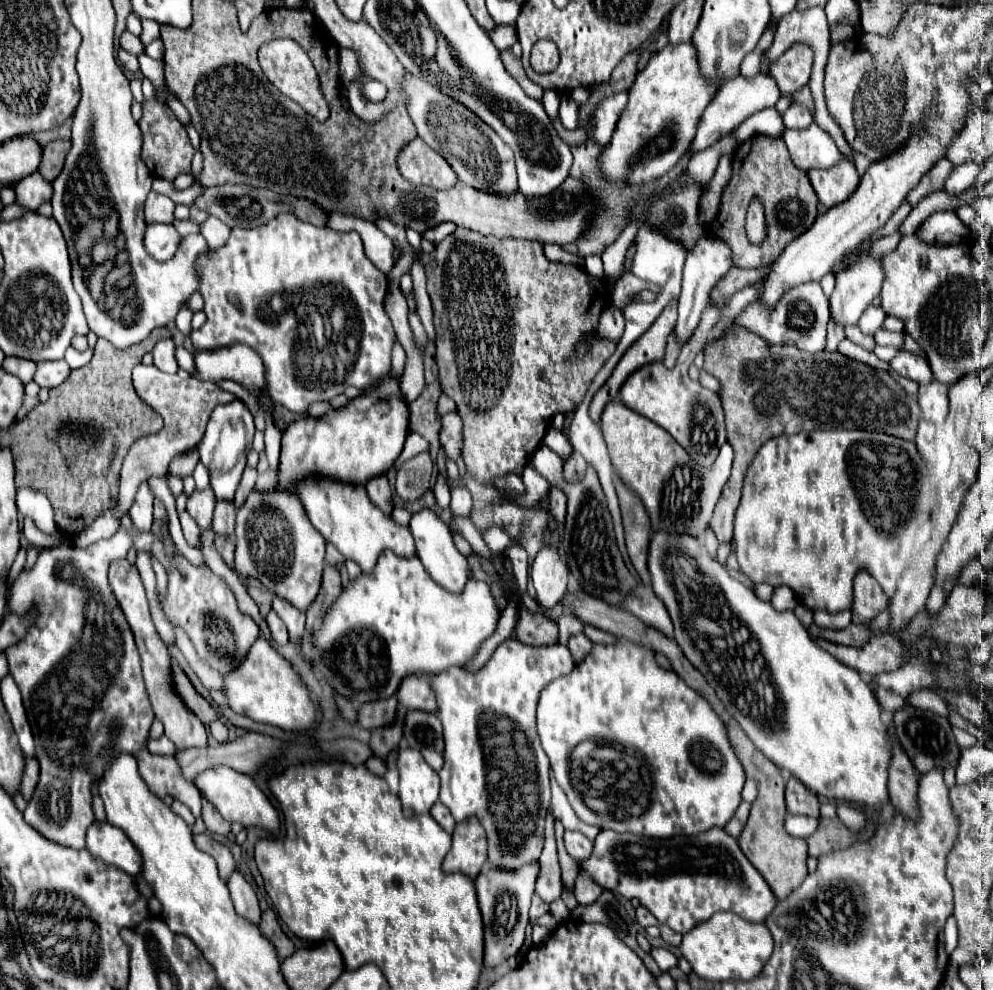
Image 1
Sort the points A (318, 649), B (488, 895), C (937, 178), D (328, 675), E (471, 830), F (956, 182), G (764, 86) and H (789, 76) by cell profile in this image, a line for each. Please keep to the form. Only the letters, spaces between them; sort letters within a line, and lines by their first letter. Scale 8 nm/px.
A D
B
C
E
F
G
H

